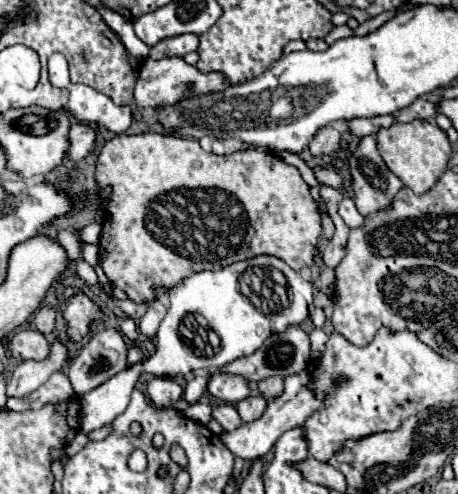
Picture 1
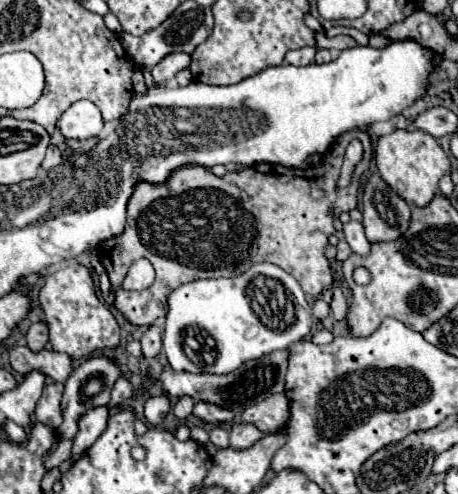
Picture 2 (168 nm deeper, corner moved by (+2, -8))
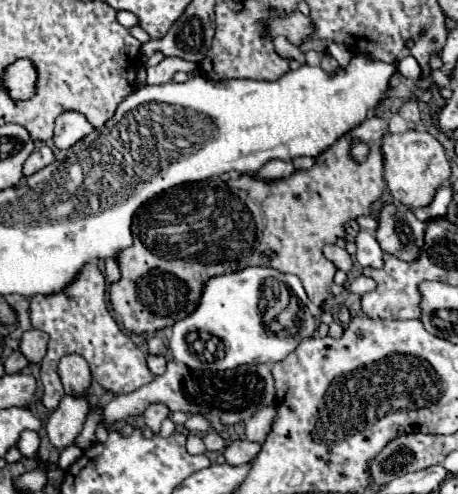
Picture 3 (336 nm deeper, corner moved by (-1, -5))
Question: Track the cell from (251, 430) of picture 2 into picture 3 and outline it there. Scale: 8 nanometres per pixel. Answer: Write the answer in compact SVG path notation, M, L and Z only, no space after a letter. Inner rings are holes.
M240 439L226 447L224 457L228 465L244 465L244 463L252 463L258 453L260 453L260 445L252 445L250 441Z

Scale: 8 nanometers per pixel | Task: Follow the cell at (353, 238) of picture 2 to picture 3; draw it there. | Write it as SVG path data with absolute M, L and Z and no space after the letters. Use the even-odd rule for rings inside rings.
M364 229L358 233L356 237L356 245L358 245L358 253L356 253L356 259L362 267L372 267L372 269L380 269L384 265L384 251L380 249L378 241L374 235L366 233Z

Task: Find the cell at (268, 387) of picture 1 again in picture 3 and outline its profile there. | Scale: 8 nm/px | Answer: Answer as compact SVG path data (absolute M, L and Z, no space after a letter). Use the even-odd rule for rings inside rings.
M268 405L268 407L260 409L260 413L256 413L256 417L252 417L246 423L246 439L262 445L266 441L268 433L270 433L274 417L276 417L276 407L274 405Z

